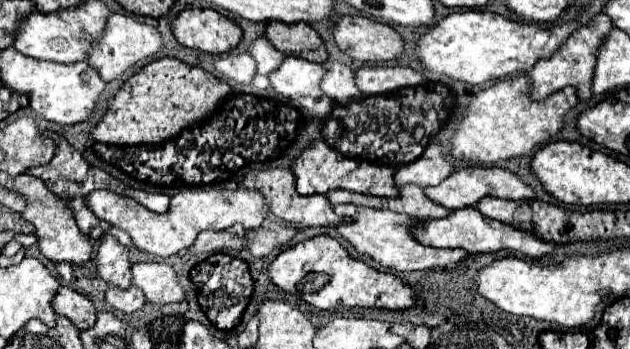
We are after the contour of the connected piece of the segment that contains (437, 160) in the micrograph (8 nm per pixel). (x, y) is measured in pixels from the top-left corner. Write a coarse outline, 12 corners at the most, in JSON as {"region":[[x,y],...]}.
{"region":[[429,143],[421,157],[397,167],[395,183],[439,185],[451,175],[441,145]]}

